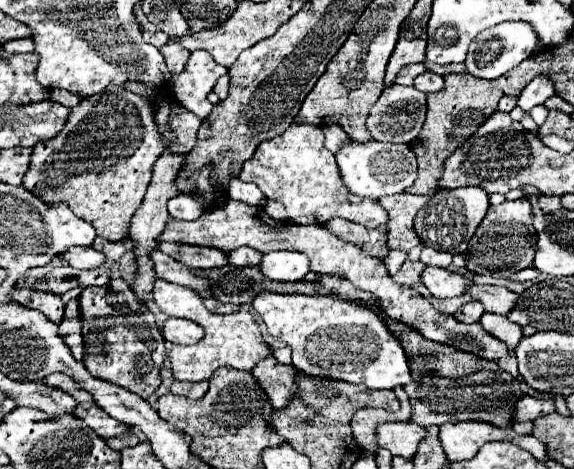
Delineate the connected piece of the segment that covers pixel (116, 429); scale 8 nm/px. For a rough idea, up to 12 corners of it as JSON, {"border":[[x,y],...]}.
{"border":[[95,403],[77,405],[83,419],[103,439],[119,437],[127,425]]}

